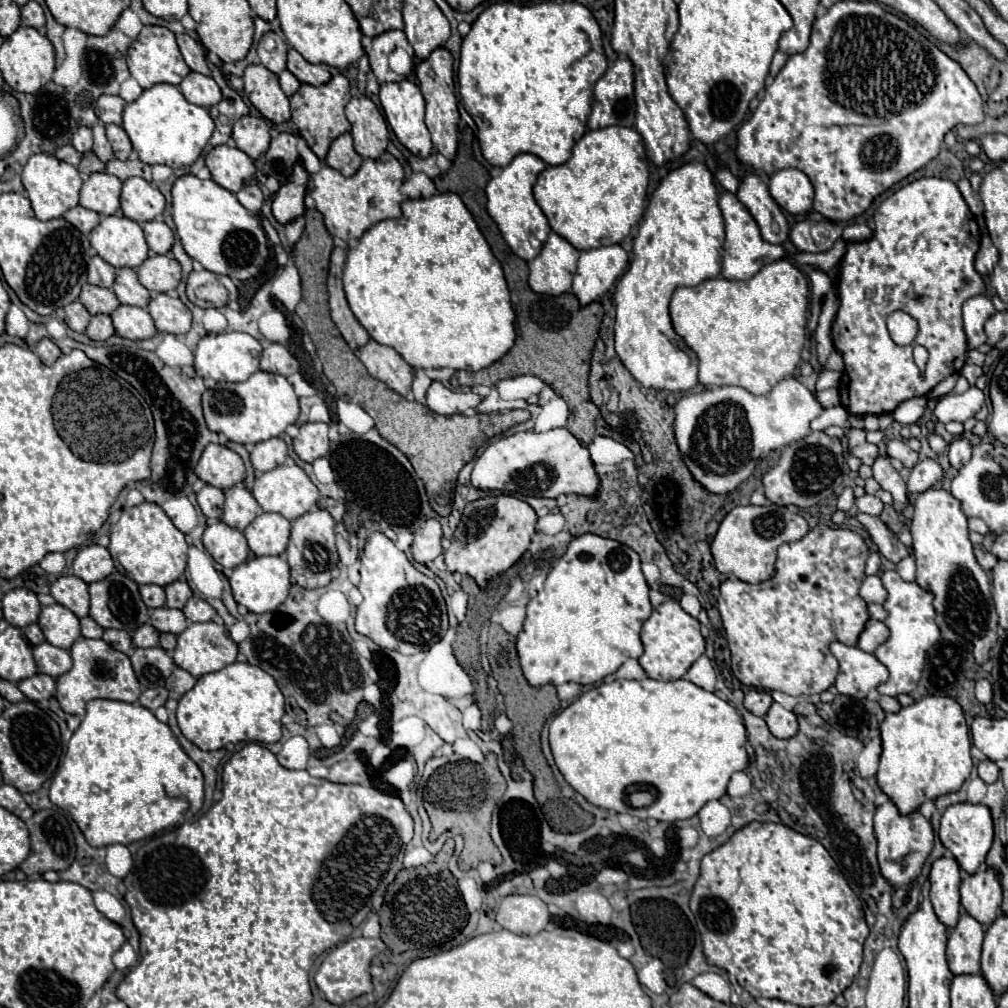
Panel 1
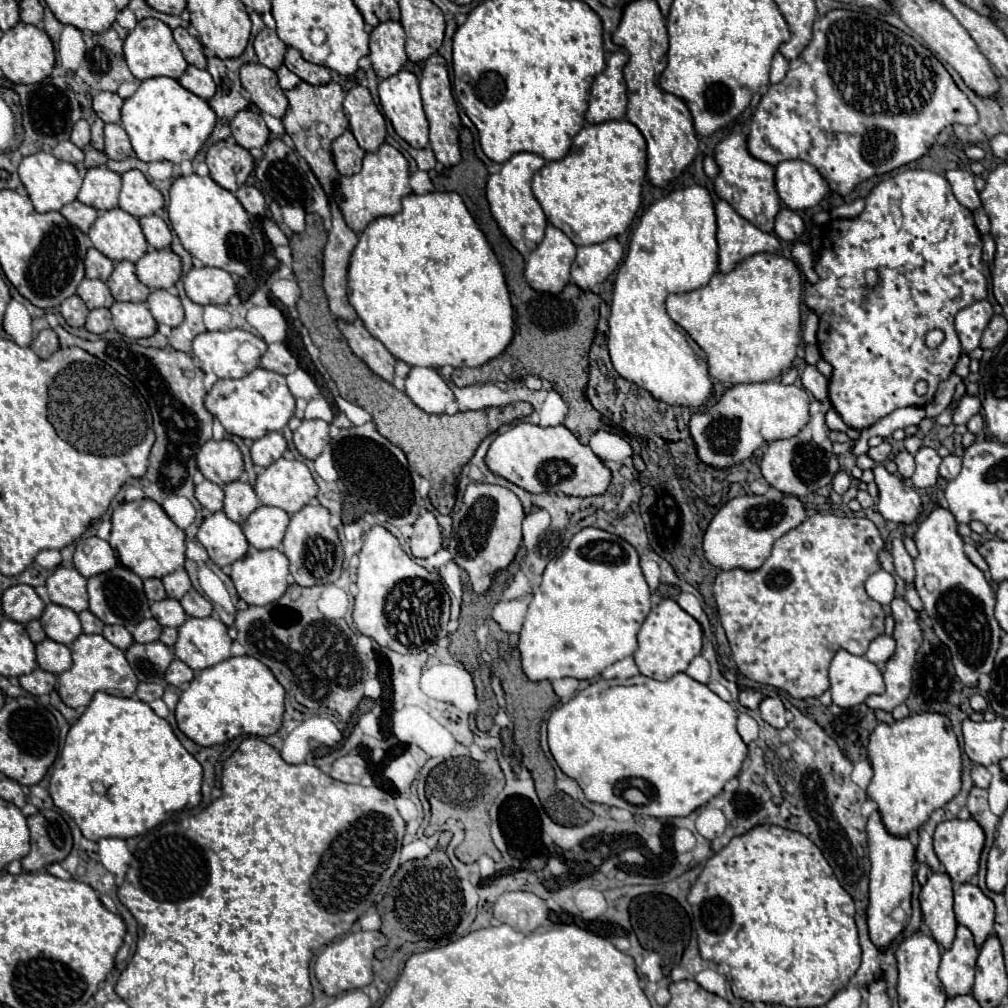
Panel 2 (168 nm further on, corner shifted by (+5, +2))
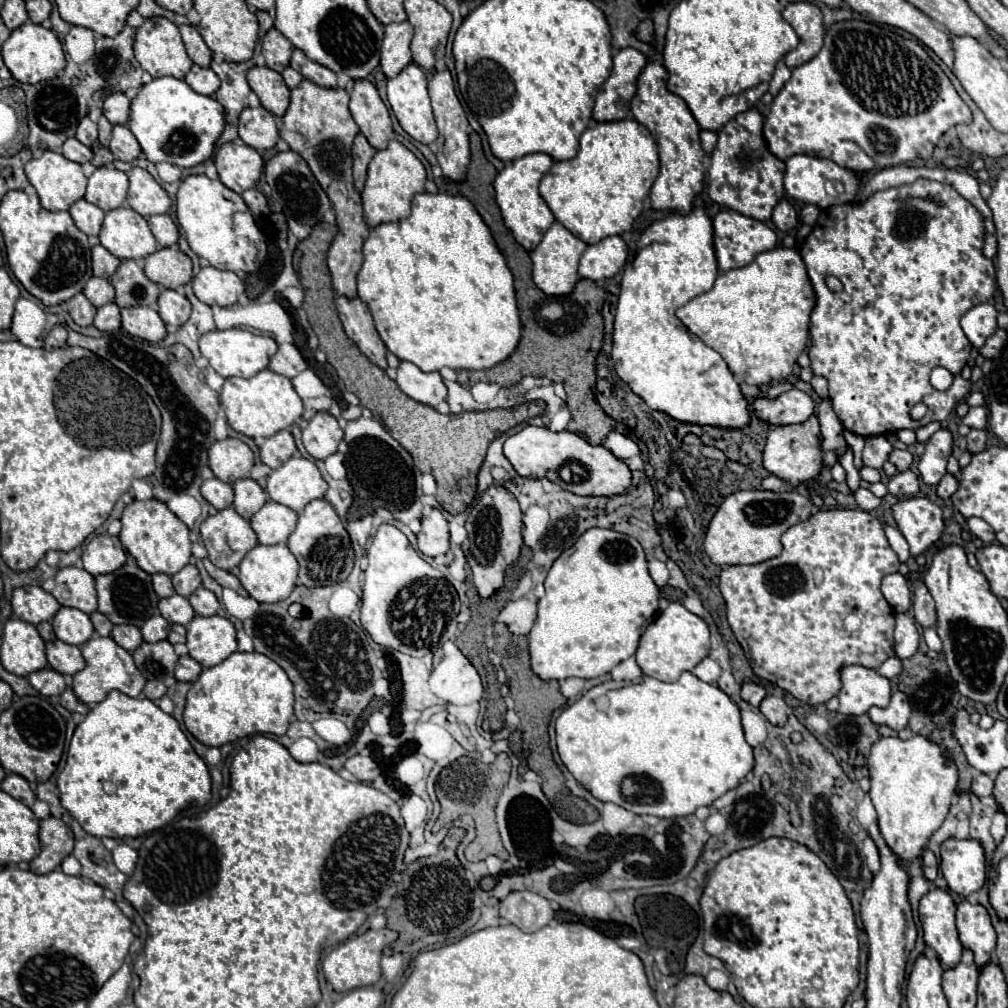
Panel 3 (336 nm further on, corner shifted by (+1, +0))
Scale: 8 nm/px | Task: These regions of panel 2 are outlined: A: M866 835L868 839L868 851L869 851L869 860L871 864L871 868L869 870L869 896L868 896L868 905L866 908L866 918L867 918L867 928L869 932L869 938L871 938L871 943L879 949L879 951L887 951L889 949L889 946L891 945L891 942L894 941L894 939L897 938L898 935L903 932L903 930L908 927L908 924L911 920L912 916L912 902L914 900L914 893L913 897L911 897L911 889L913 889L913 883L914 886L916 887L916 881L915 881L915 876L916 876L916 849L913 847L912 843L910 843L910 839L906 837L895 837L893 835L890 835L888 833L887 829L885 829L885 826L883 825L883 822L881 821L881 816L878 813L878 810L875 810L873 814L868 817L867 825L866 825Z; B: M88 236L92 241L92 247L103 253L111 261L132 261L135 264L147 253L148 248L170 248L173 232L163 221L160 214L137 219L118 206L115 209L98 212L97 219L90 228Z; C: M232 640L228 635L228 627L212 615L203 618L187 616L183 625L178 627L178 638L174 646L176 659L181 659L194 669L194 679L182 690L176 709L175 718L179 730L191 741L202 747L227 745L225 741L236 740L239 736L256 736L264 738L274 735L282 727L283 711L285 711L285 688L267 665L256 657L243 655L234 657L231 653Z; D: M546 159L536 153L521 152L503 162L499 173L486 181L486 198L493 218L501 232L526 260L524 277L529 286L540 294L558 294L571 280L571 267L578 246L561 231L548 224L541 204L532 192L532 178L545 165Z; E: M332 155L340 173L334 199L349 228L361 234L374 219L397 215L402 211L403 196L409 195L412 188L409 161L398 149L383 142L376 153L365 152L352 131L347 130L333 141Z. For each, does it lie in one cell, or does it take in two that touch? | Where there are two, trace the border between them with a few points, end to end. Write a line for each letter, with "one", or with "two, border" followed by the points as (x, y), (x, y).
A: one
B: two, border (139, 219), (138, 223), (150, 247)
C: two, border (231, 656), (213, 664), (195, 673)
D: two, border (548, 224), (543, 231), (541, 240), (525, 259)
E: two, border (366, 152), (361, 161), (361, 168), (357, 172), (340, 176)

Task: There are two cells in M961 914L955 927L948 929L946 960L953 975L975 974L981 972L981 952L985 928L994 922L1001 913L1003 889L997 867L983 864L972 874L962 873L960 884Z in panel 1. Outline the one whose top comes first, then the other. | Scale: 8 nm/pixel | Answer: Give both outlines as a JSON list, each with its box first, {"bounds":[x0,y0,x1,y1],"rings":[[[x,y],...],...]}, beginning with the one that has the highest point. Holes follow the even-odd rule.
[{"bounds":[961,864,1003,927],"rings":[[[983,864],[972,874],[962,873],[961,908],[987,927],[1001,913],[1003,889],[997,867]]]},{"bounds":[946,909,985,975],"rings":[[[962,909],[955,927],[948,929],[946,960],[953,975],[981,972],[985,928]]]}]

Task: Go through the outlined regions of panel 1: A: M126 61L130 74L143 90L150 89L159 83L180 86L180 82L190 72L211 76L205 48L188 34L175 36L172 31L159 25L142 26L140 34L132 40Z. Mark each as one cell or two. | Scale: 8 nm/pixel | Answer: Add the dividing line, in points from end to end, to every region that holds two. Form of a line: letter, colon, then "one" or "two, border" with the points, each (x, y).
A: two, border (176, 36), (175, 40), (179, 53), (191, 71)

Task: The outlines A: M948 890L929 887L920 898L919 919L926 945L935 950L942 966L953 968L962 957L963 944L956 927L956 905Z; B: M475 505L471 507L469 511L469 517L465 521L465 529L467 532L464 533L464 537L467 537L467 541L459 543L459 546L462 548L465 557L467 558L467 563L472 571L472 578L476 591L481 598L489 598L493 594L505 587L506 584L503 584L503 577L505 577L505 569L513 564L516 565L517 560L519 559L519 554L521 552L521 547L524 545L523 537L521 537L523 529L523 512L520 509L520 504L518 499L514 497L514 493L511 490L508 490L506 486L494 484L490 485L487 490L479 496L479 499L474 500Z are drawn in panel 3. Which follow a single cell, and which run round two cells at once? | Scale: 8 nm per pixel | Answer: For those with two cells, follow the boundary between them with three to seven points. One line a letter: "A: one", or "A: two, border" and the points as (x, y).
A: one
B: one

